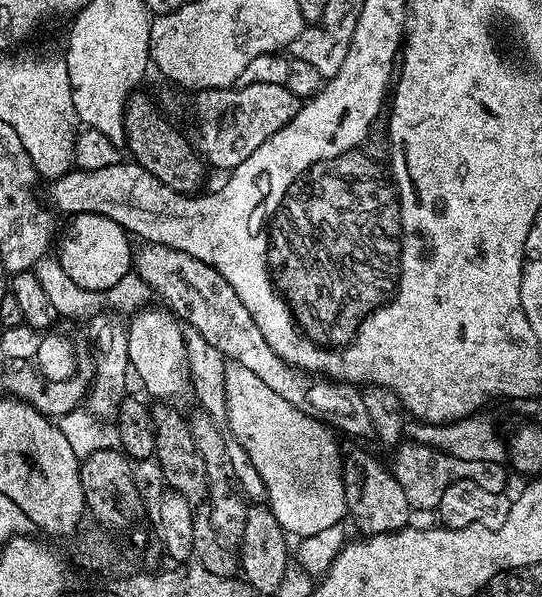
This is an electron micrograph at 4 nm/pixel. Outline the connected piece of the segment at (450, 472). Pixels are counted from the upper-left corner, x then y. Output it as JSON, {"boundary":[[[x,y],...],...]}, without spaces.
{"boundary":[[[411,439],[399,444],[393,450],[394,462],[389,462],[388,468],[394,474],[396,483],[404,491],[404,499],[408,499],[411,510],[430,509],[437,510],[440,499],[448,487],[457,481],[471,481],[488,491],[506,493],[506,473],[508,469],[505,464],[496,462],[469,462],[463,459],[453,458],[452,455],[439,453],[430,446],[421,445]]]}

